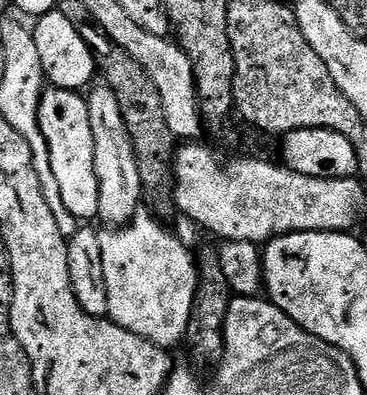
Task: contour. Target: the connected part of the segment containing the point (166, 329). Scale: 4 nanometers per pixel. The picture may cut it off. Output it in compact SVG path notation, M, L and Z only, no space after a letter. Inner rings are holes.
M142 209L133 216L130 223L124 225L114 226L112 229L102 230L99 234L99 245L103 249L103 277L107 281L107 309L109 310L108 318L113 322L120 325L123 329L127 329L131 333L135 333L139 337L143 337L147 341L151 341L155 345L164 347L166 349L174 349L186 342L185 334L189 328L189 322L191 321L191 309L193 308L193 302L195 301L195 293L197 292L197 285L199 282L199 276L197 273L197 261L194 252L189 252L185 248L185 243L177 235L172 235L159 220L153 215L148 215L148 210Z

